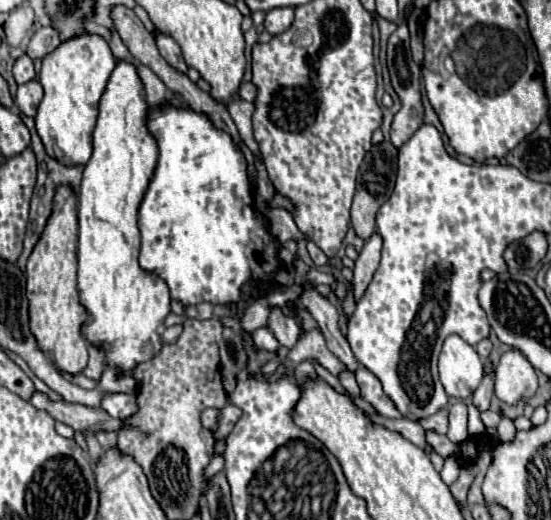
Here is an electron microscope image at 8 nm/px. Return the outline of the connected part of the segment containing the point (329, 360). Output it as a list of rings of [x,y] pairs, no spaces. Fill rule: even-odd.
[[[310,330],[304,336],[300,336],[300,340],[296,342],[296,346],[288,352],[288,358],[292,362],[318,360],[334,376],[338,376],[342,370],[346,370],[346,366],[328,350],[326,340],[324,340],[324,336],[322,336],[320,330]]]

